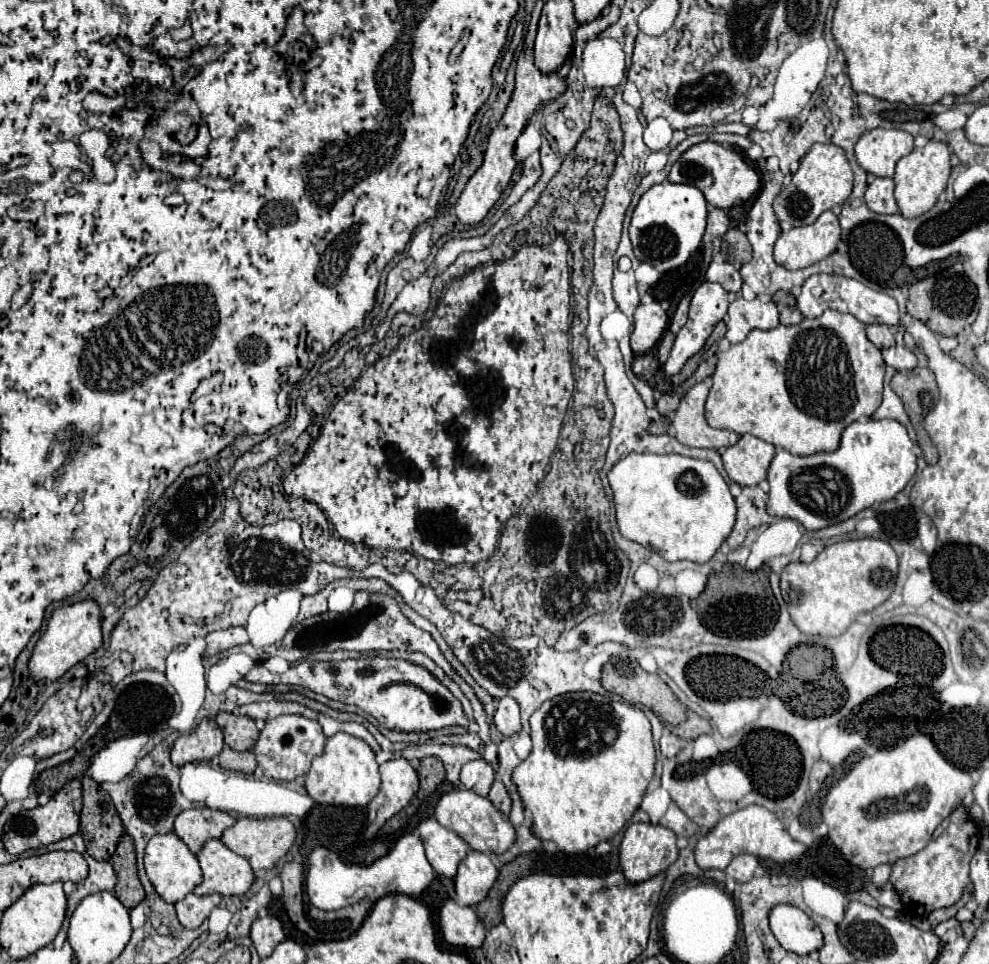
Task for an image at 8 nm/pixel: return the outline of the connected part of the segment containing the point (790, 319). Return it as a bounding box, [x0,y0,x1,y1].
[780,306,802,326]

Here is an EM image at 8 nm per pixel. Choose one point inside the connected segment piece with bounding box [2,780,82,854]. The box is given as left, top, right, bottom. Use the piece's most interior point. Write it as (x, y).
(60, 818)

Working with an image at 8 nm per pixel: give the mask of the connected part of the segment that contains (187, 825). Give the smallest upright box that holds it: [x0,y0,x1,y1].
[174,808,236,854]

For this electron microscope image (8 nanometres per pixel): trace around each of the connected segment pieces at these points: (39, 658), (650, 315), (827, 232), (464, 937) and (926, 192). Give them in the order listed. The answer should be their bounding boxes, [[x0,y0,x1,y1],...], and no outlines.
[[28,600,102,684],[632,302,668,354],[774,212,838,270],[440,900,484,948],[894,140,950,218]]

